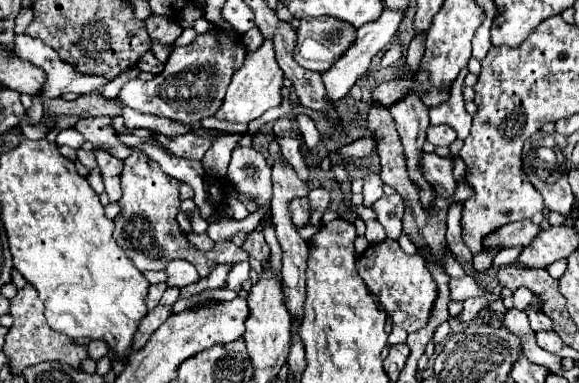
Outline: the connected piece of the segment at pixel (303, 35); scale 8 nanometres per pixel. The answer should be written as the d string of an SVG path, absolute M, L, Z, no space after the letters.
M304 17L298 21L296 27L296 47L294 47L294 59L298 65L302 65L304 69L310 71L326 71L330 69L330 65L346 51L346 45L350 45L350 41L354 41L354 31L350 29L350 25L346 25L344 21L336 21L334 17Z

